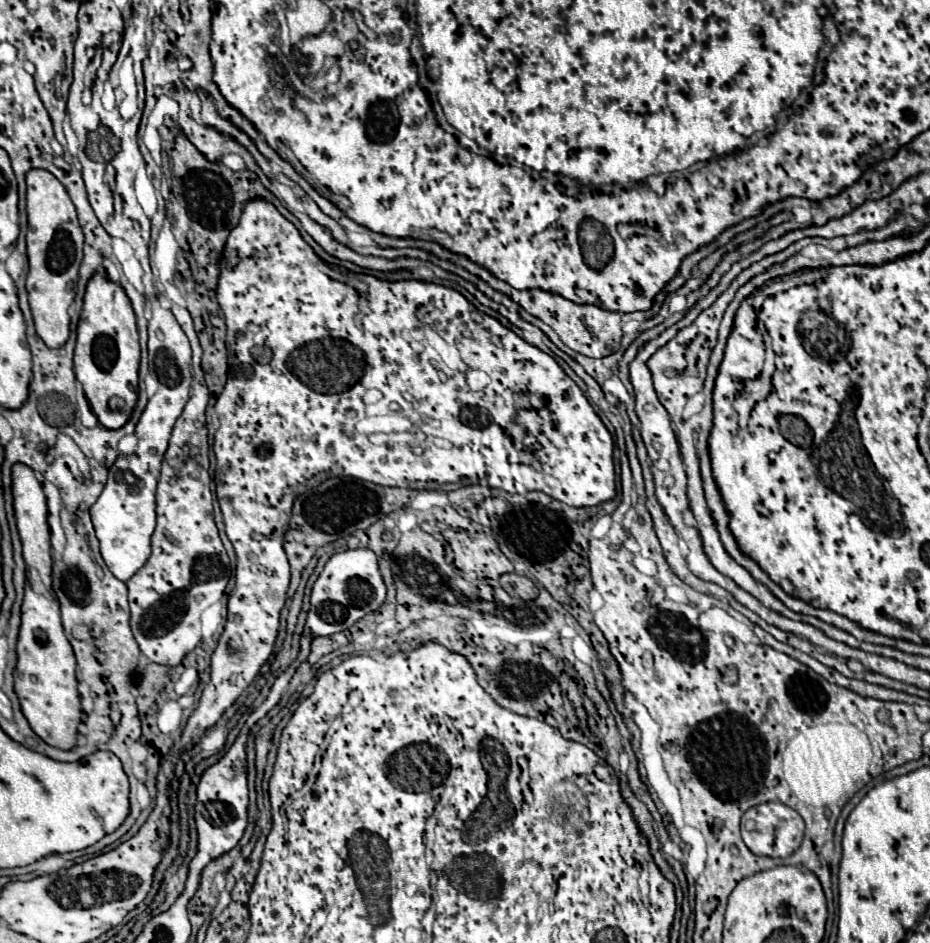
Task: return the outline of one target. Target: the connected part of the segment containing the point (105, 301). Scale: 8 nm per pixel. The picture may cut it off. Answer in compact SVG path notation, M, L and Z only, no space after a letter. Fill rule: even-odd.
M94 276L88 282L82 318L78 322L78 342L74 350L74 372L84 388L92 412L108 430L120 430L132 416L138 402L138 364L140 346L134 310L124 290L104 276ZM120 396L126 400L126 410L112 412L108 398Z

